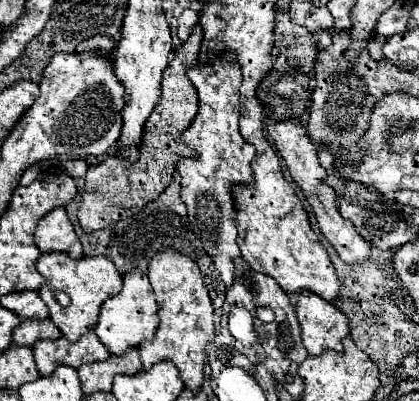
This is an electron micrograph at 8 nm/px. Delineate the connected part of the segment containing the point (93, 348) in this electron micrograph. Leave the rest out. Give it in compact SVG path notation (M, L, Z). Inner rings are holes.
M94 327L88 329L86 335L80 337L80 341L72 343L66 341L66 337L54 339L54 341L38 341L38 345L32 347L38 371L42 375L50 375L58 363L70 365L78 369L84 363L94 363L94 361L104 361L110 357L110 351L102 341L98 341Z

